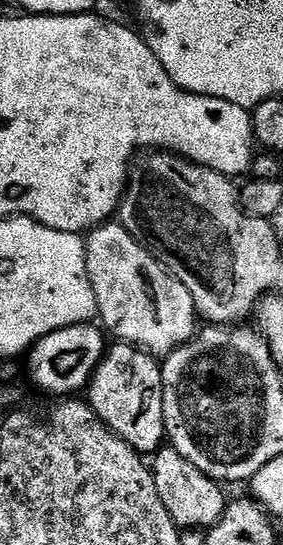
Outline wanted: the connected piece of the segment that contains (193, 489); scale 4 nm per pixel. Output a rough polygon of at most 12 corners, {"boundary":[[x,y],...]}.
{"boundary":[[170,445],[150,466],[177,527],[211,529],[230,499]]}

